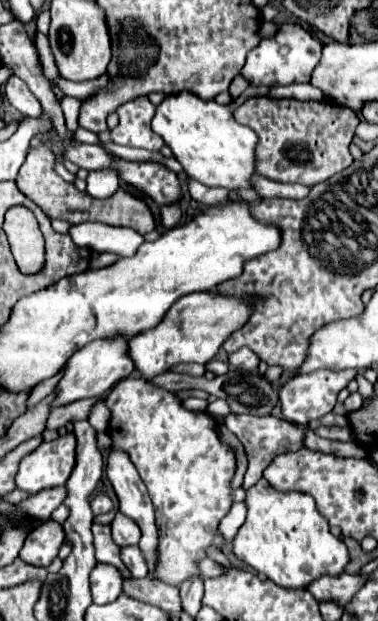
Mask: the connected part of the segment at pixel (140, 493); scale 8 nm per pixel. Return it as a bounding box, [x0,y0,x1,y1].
[106,452,158,580]

